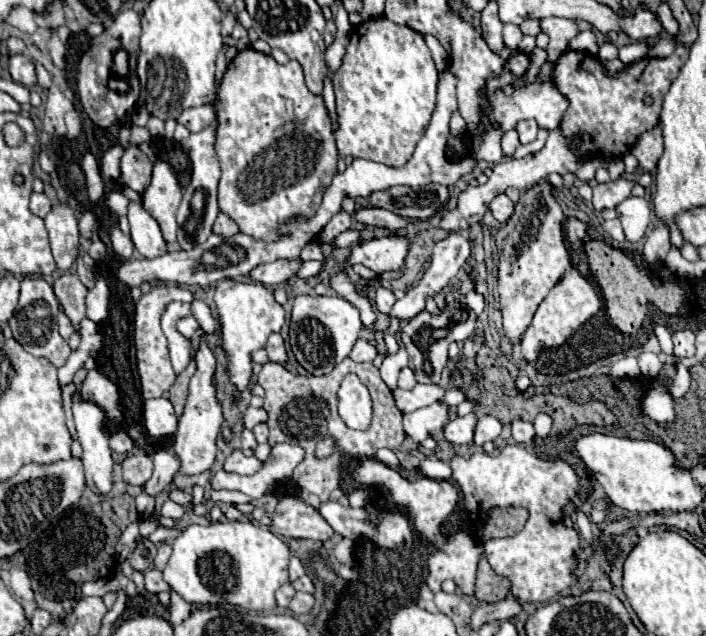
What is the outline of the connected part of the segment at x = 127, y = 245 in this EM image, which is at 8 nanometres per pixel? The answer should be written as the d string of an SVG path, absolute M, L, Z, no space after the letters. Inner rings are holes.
M115 226L115 228L111 230L109 238L111 238L113 250L115 250L123 260L129 260L129 258L133 256L133 240L131 240L127 234L123 234L119 226Z

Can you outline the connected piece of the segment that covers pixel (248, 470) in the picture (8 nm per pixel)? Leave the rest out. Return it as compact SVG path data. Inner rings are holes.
M233 450L231 456L225 460L225 470L227 472L235 472L241 476L255 474L261 470L261 460L257 460L255 456L245 456L241 450Z

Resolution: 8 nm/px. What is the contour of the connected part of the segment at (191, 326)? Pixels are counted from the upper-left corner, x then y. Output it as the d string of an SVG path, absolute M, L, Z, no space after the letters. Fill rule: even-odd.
M189 316L189 318L183 318L183 320L179 320L179 324L177 324L177 330L179 332L183 332L185 334L185 338L191 338L191 334L197 330L197 322L195 322L195 318L193 316Z

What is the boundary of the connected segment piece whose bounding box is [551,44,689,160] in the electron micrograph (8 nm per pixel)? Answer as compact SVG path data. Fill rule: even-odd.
M679 44L667 58L641 58L611 76L597 56L575 50L563 52L553 66L551 80L555 88L569 100L559 130L569 140L569 146L577 150L577 156L585 158L591 154L605 160L621 160L627 156L633 144L647 130L653 130L659 124L663 96L667 94L671 82L677 78L687 58L689 50ZM645 94L655 98L651 106L643 104Z

